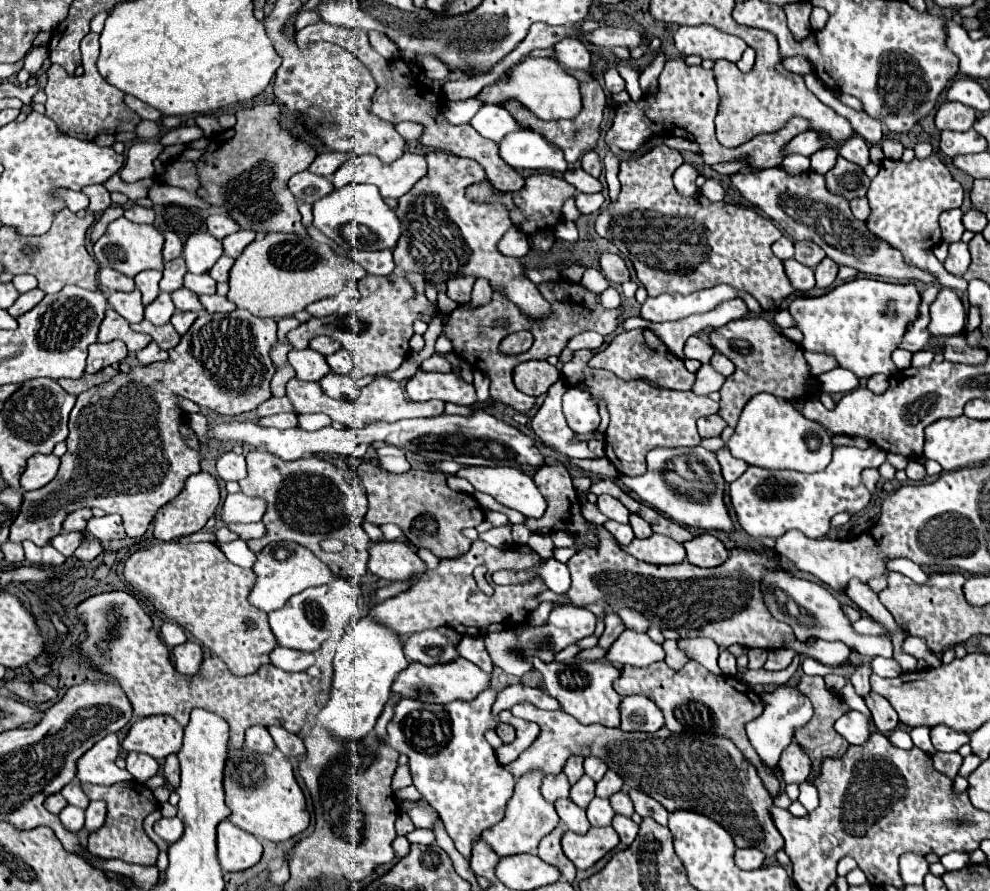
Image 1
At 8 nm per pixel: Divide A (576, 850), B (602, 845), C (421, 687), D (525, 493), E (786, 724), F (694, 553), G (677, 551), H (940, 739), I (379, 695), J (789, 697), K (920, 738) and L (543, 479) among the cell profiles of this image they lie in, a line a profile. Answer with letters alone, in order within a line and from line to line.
A B
C
D
E J
F
G
H
I
K
L

